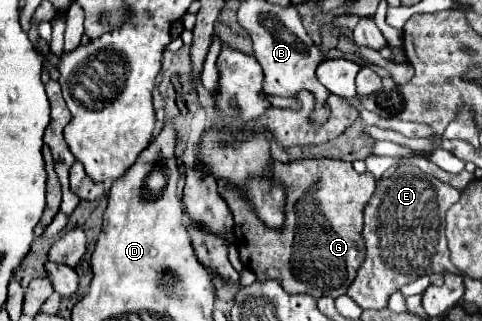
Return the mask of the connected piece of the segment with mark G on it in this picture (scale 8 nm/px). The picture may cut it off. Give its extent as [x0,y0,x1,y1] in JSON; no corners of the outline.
[219,160,375,298]

